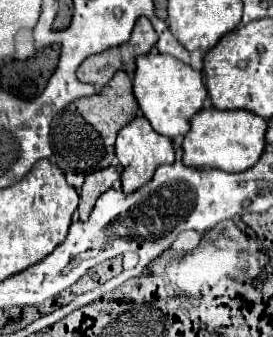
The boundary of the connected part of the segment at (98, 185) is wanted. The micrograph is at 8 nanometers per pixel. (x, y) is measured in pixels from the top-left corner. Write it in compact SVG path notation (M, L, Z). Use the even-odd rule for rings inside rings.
M108 167L96 173L90 173L82 185L80 191L80 205L78 205L78 213L80 213L80 221L86 221L96 199L100 197L100 193L108 191L116 181L120 179L120 167Z

